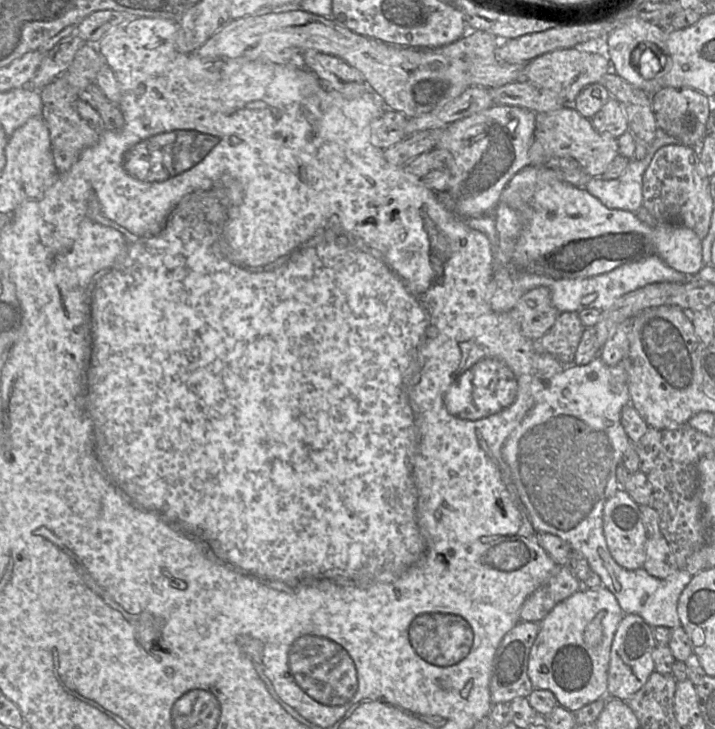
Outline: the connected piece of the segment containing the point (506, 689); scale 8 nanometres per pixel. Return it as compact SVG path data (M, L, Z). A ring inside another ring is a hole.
M518 622L501 640L494 656L490 695L492 704L511 703L514 699L528 698L533 684L528 674L529 655L539 632L539 623Z

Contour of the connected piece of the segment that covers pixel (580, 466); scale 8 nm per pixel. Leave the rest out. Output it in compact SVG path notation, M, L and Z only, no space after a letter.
M597 356L594 360L586 365L575 365L573 363L565 366L560 373L558 373L556 376L554 376L544 384L544 389L541 391L531 410L526 414L520 424L514 429L514 431L502 445L502 457L512 472L514 482L518 488L523 502L529 510L532 525L537 532L546 532L556 535L567 542L571 546L573 551L582 553L587 559L591 570L599 575L600 579L602 580L603 586L605 586L614 594L625 615L639 615L647 624L652 627L664 626L667 628L676 628L681 626L681 621L677 613L678 599L683 589L692 579L692 576L688 572L678 569L668 577L664 579L658 579L649 575L644 568L639 568L633 571L626 570L621 567L612 557L604 535L604 506L606 502L619 489L619 484L616 477L616 468L618 464L622 463L622 456L627 446L629 445L629 443L632 443L625 433L620 421L621 411L628 404L630 404L628 377L622 364L608 366L600 359L599 356Z

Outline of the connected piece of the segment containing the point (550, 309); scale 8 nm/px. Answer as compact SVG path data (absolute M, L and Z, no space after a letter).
M544 286L526 291L509 313L521 333L533 342L550 330L560 314L552 303L550 289Z

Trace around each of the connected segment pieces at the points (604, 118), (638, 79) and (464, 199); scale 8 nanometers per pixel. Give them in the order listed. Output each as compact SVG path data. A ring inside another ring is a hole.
M613 97L589 120L597 132L616 139L628 131L626 114L621 104Z
M627 17L608 35L608 58L611 62L611 70L627 83L648 94L653 94L660 88L664 88L664 77L672 67L672 60L666 45L666 30L671 29L663 29L658 25L641 19L640 17ZM640 44L645 44L647 47L652 49L652 53L654 53L654 55L657 57L661 66L661 70L653 79L650 80L644 79L640 75L639 69L631 64L632 52Z
M493 106L443 128L443 134L435 146L447 150L452 156L452 168L447 190L455 202L455 212L462 218L475 218L493 214L500 202L503 189L509 181L529 165L528 151L534 140L536 113L517 106Z

